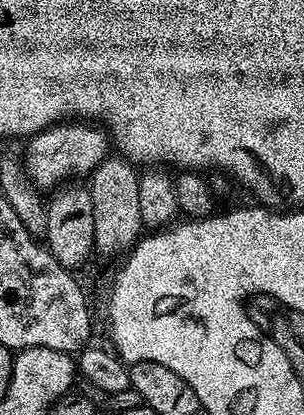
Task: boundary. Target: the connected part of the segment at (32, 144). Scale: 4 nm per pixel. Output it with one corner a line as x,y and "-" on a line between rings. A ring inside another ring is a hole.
86,120
58,122
47,130
33,135
25,143
25,146
24,169
26,177
36,187
43,191
47,190
46,192
61,187
67,180
85,179
108,157
112,150
112,143
105,129
101,125
91,124

